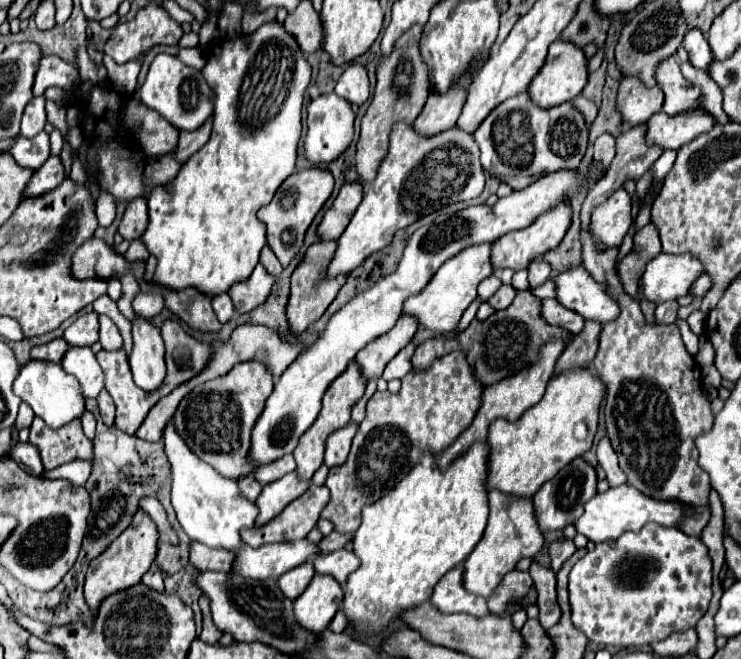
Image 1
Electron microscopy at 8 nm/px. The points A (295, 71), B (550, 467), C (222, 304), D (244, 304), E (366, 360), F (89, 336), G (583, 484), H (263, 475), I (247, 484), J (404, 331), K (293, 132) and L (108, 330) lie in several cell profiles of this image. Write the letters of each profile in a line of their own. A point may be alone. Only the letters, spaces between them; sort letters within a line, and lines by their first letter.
A K
B
C
D
E J
F
G
H
I
L

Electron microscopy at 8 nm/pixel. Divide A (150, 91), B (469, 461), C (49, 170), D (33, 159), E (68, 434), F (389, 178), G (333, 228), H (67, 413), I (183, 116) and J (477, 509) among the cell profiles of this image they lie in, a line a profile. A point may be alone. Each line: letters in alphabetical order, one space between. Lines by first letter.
A I
B J
C
D
E
F
G
H

